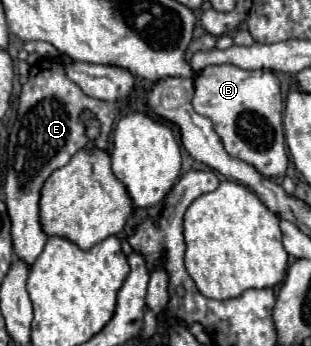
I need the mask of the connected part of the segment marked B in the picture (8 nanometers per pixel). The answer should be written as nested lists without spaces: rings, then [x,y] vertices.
[[[233,64],[207,66],[195,78],[193,108],[213,122],[229,156],[251,164],[265,178],[285,176],[289,158],[281,126],[283,102],[279,80],[271,70],[241,70]]]

